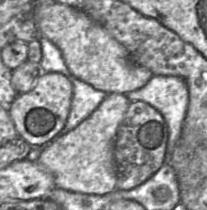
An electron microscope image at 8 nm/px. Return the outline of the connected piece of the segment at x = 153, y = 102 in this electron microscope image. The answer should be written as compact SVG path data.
M153 75L141 88L126 94L129 101L144 101L157 109L165 119L169 138L166 162L181 137L189 92L184 79L177 76Z

